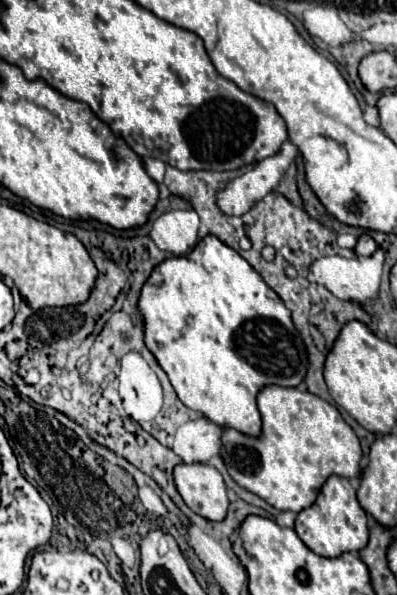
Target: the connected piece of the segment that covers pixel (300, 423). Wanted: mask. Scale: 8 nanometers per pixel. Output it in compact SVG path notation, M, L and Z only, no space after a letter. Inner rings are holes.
M281 386L263 388L257 396L257 404L263 418L261 438L249 438L231 428L223 430L223 460L231 478L239 486L261 496L277 510L301 512L315 502L317 494L321 492L329 476L337 474L343 478L361 478L363 450L359 438L353 432L353 428L341 418L335 406L331 406L329 402L311 392L301 392L299 388L281 388Z

